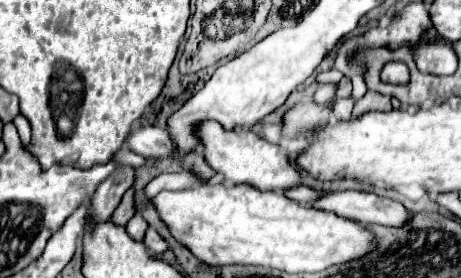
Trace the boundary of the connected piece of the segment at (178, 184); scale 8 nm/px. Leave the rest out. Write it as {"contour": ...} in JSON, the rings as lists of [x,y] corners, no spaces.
{"contour":[[[182,170],[178,174],[160,174],[146,186],[146,194],[150,198],[154,198],[162,190],[184,190],[184,188],[192,188],[196,184],[200,184],[200,180],[192,172],[186,172],[186,170]]]}

